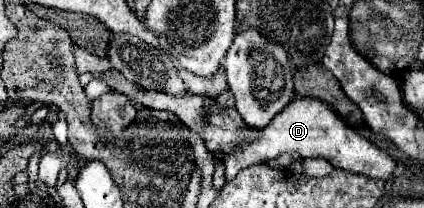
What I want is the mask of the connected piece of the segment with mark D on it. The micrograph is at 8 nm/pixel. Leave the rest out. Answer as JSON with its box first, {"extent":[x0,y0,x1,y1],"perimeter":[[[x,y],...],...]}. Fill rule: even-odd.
{"extent":[219,98,395,180],"perimeter":[[[295,98],[265,126],[265,130],[255,130],[259,136],[251,142],[243,142],[233,154],[223,154],[219,164],[225,168],[225,180],[233,180],[239,170],[245,170],[253,164],[267,164],[285,152],[297,152],[301,158],[325,158],[333,164],[333,168],[341,168],[355,174],[365,174],[369,178],[387,180],[395,168],[395,160],[373,146],[365,136],[349,128],[325,102],[317,98]]]}

